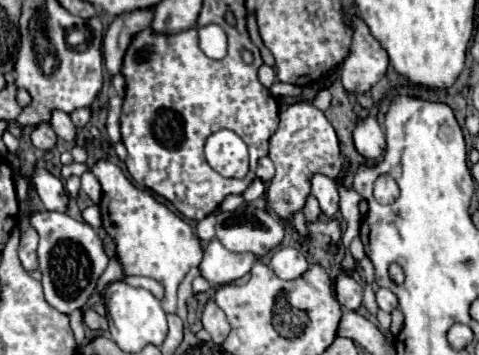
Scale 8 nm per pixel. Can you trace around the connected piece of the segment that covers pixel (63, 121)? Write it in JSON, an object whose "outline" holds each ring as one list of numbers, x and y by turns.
{"outline":[[54,111,52,119,50,119,50,127,64,141,74,141,76,139,76,127,74,127,72,119,66,113,62,113,62,111]]}

